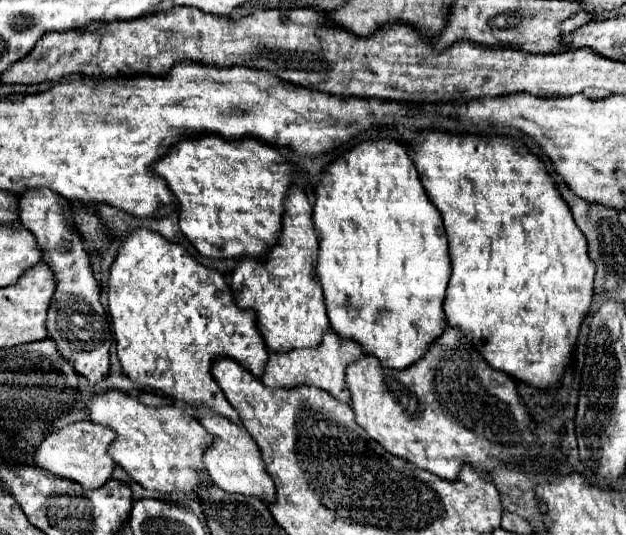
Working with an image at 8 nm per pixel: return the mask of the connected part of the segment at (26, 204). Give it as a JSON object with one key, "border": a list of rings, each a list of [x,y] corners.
{"border":[[[23,190],[19,194],[19,220],[33,232],[43,250],[43,260],[51,266],[57,278],[57,290],[47,314],[49,336],[57,342],[63,358],[71,362],[77,374],[85,376],[91,384],[101,382],[109,374],[109,346],[111,328],[107,312],[99,300],[99,284],[93,278],[83,240],[73,228],[71,204],[53,190]]]}

